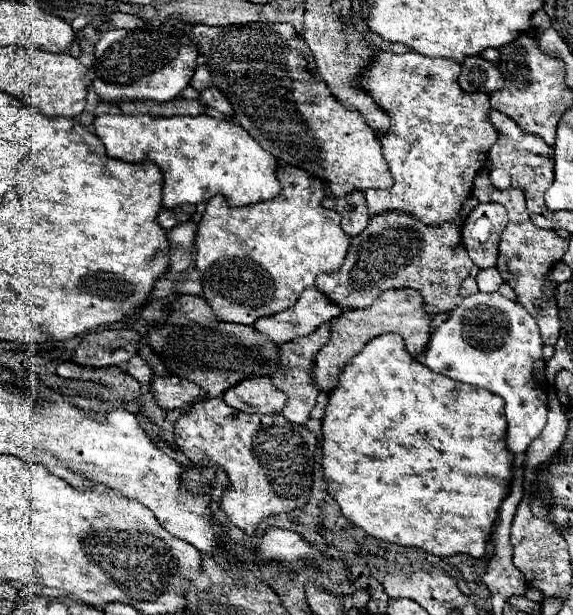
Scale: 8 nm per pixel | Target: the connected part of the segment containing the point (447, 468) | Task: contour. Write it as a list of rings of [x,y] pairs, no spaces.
[[[385,333],[381,337],[371,339],[365,349],[355,355],[343,369],[339,377],[339,385],[329,393],[329,403],[325,405],[325,417],[323,417],[323,477],[329,489],[329,495],[339,503],[343,515],[347,521],[353,525],[361,527],[369,535],[405,545],[405,547],[419,547],[431,555],[439,557],[449,557],[457,553],[465,553],[471,557],[483,557],[485,555],[485,543],[493,531],[493,523],[499,513],[499,505],[507,493],[507,487],[511,483],[511,463],[513,455],[505,447],[505,433],[507,433],[507,423],[505,423],[505,403],[499,399],[499,395],[493,395],[481,387],[473,385],[463,385],[457,381],[451,381],[417,359],[413,359],[403,343],[401,335],[395,333]]]

